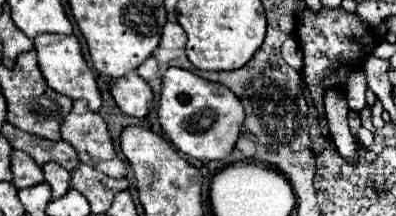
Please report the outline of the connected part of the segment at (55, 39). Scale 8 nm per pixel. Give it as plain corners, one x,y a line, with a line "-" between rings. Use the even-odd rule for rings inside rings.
42,33
34,39
34,49
38,53
40,71
46,79
46,83
60,95
66,95
70,99
86,99
88,107
92,111
98,111
102,105
102,97
94,79
94,73
90,71
88,63
82,57
80,43
74,35
54,35
54,33

